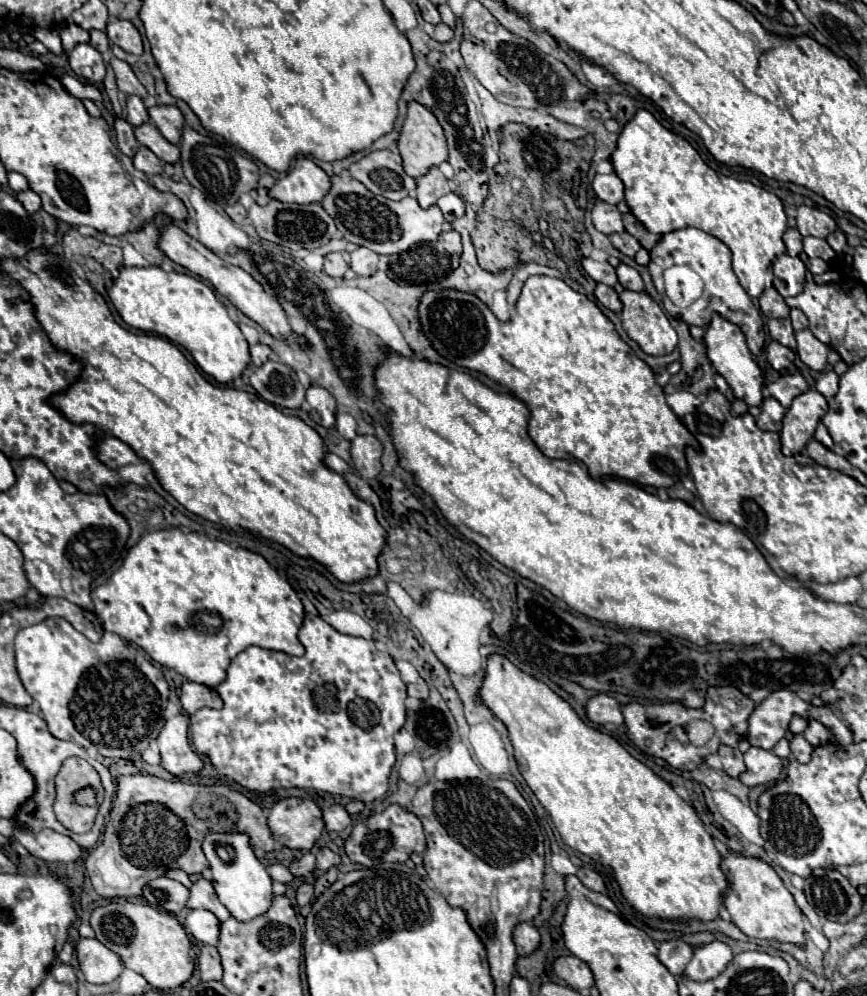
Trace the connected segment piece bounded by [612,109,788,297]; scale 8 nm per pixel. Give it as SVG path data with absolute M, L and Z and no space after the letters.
M644 109L622 129L612 165L626 187L630 211L648 231L664 235L684 227L702 229L728 245L734 273L750 297L760 297L772 285L772 261L786 253L782 235L788 227L782 201L774 193L712 171L686 139L662 127Z

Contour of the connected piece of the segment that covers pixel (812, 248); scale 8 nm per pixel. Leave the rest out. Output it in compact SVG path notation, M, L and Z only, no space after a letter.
M804 237L804 253L808 257L820 257L824 261L836 259L836 251L828 247L826 239L818 239L818 237Z

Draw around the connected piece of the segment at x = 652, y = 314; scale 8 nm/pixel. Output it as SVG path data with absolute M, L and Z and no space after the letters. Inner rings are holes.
M624 291L620 293L620 301L624 303L622 309L622 327L626 333L642 347L648 355L668 355L678 345L678 335L674 327L668 323L664 311L658 307L658 303L648 293L636 293L636 291Z

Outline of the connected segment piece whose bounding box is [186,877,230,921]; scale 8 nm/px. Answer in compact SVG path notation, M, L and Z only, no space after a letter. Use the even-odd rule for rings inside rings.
M198 879L190 887L190 899L186 903L188 909L208 909L212 911L220 921L226 921L230 917L230 911L220 903L216 897L216 891L208 879Z

